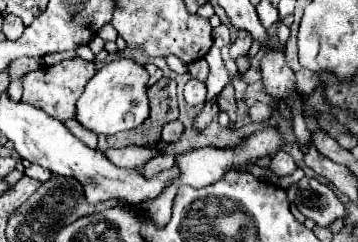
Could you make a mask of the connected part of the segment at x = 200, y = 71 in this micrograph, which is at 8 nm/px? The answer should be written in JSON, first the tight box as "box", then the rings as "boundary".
{"box":[188,58,208,80],"boundary":[[[202,58],[202,60],[192,62],[192,64],[188,66],[188,72],[190,72],[190,76],[192,76],[192,78],[206,80],[206,76],[208,76],[208,64],[206,64],[206,60]]]}

